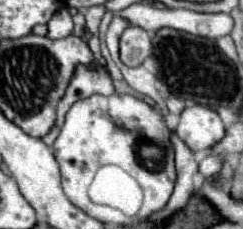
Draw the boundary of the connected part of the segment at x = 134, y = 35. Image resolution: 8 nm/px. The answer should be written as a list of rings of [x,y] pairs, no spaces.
[[[128,26],[120,38],[120,60],[126,66],[140,66],[152,52],[152,42],[146,30]]]

